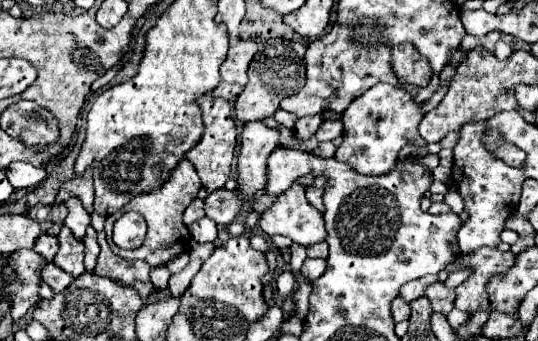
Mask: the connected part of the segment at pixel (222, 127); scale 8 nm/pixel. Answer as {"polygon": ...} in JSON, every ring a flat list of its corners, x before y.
{"polygon":[[211,92,203,94,197,104,201,106,203,112,203,136,199,140,199,144,195,148,191,148,185,158,195,166,203,186,207,188,207,192,213,192,217,188,225,186,225,180,231,174,231,166,233,166,233,156,235,156,235,146,237,146,237,128,235,128,235,118,233,118,233,108,227,100,223,98,215,98]]}

